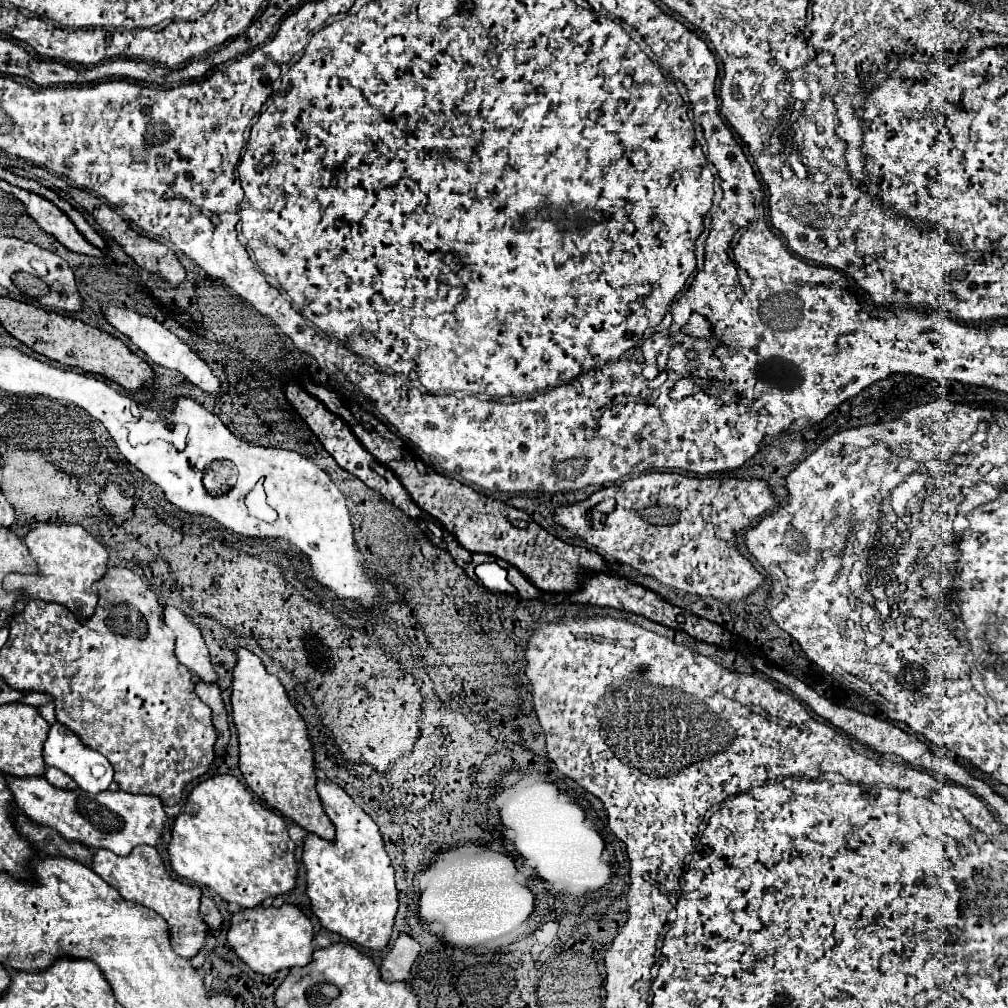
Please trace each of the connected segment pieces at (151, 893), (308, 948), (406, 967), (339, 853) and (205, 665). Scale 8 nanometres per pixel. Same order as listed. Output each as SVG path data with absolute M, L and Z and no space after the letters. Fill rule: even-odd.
M136 847L132 851L132 855L128 855L128 857L110 855L110 851L96 851L92 871L96 871L108 885L112 885L126 901L144 905L144 907L156 911L158 915L162 915L170 927L172 947L178 955L192 959L204 947L206 935L210 929L198 911L202 891L198 885L172 877L168 873L160 853L154 847Z
M258 905L254 909L244 909L244 913L236 913L230 919L228 943L234 947L234 951L246 965L250 965L256 973L262 975L292 967L306 967L312 961L312 953L316 951L312 939L314 927L296 905L282 905L278 909L266 909Z
M400 935L394 941L392 953L384 957L382 961L382 979L384 981L402 981L402 983L412 983L412 965L420 955L420 945L408 937L408 935Z
M318 781L316 789L328 817L336 825L336 839L324 841L318 835L308 833L304 843L302 863L308 869L306 895L312 901L312 911L328 931L362 947L382 951L392 937L398 891L378 825L332 781Z
M164 607L166 625L176 633L176 657L200 681L218 683L218 673L212 669L208 647L200 629L186 619L176 607Z

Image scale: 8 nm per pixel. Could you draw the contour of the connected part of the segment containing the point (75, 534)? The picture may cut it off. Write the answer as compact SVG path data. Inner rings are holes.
M36 523L32 525L30 533L24 537L30 555L36 559L40 573L38 575L20 575L10 573L4 579L6 591L24 591L30 599L42 599L48 603L64 605L66 609L76 609L80 603L80 621L82 625L94 615L98 595L94 593L92 585L106 575L108 569L108 551L100 545L86 529L80 525L50 525L50 523Z

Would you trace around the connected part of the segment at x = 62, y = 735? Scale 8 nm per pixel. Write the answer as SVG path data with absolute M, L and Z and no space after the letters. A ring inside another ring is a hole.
M54 723L51 726L43 747L43 759L46 761L46 765L56 767L56 769L64 771L66 775L70 775L82 791L92 793L92 795L106 791L114 777L114 771L112 771L110 763L106 763L106 757L98 755L98 751L90 751L88 747L82 747L82 741L62 723Z

